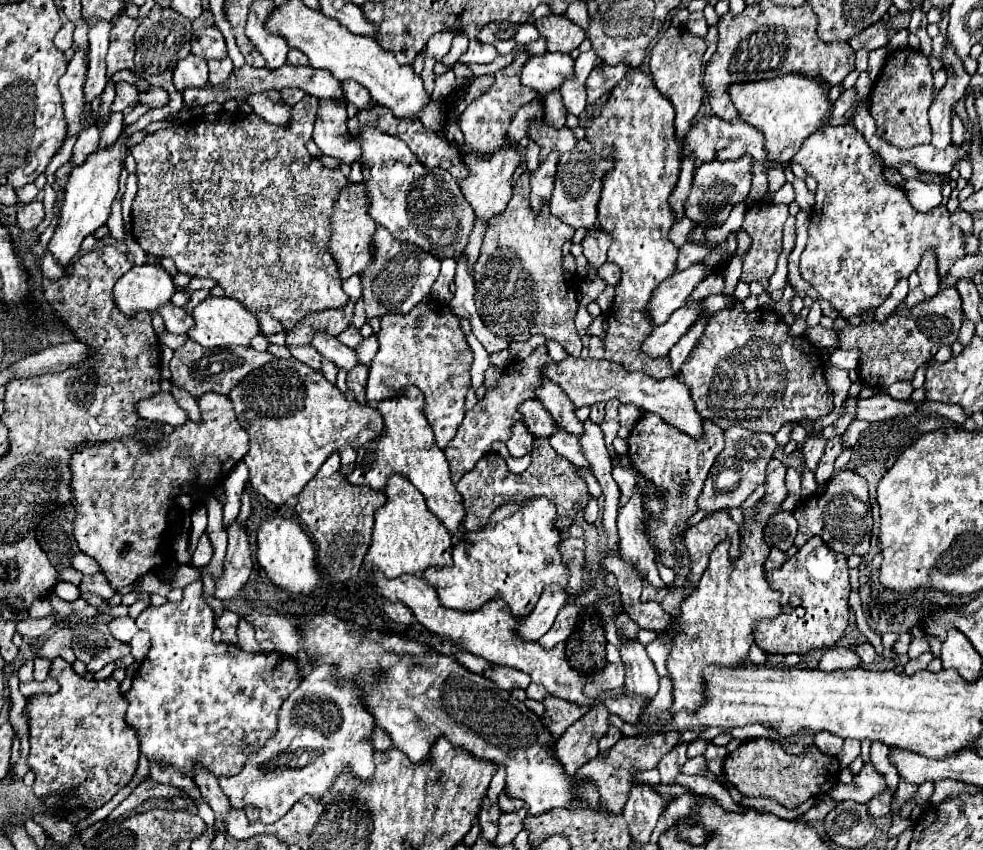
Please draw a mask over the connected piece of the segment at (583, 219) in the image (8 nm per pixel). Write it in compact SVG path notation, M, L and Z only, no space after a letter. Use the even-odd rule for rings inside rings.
M579 140L571 152L559 156L557 174L555 174L555 190L549 202L549 210L561 222L569 224L571 228L591 230L597 224L597 202L601 196L601 178L607 170L611 170L613 162L609 158L601 158L587 140Z

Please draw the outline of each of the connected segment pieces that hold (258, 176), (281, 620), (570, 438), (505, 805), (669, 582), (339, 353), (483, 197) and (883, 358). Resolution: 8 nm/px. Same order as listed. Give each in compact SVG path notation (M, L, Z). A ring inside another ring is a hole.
M305 96L301 102L297 102L293 106L293 120L289 126L275 126L275 124L269 124L269 122L257 118L255 114L245 114L241 110L237 110L237 112L221 110L217 114L195 116L177 128L157 130L155 134L145 136L143 142L139 142L131 148L131 154L137 164L135 172L137 172L137 186L139 186L137 196L133 200L131 222L133 222L133 236L137 238L141 248L147 254L153 254L157 258L165 258L165 256L173 258L179 272L183 270L189 276L213 278L227 292L229 298L239 300L249 312L257 312L257 310L271 312L271 316L277 318L285 326L287 332L293 330L299 324L299 320L305 318L309 312L319 312L325 308L339 308L339 306L345 306L349 300L349 296L341 288L337 264L331 258L331 254L327 252L329 250L329 244L327 244L329 242L329 218L333 214L333 204L335 204L341 188L347 186L347 178L341 170L325 168L305 148L305 142L311 140L311 134L313 134L317 102L319 100L313 96Z
M253 610L253 612L245 614L245 620L255 628L255 638L259 642L271 640L277 646L277 652L281 652L281 654L295 656L303 648L301 636L297 636L297 628L285 616L261 614L261 612Z
M559 428L557 434L553 434L553 436L549 438L549 442L551 442L553 450L555 450L559 456L567 458L573 466L591 470L591 466L587 466L587 458L583 456L583 450L581 450L581 446L579 446L579 438L575 438L575 434L567 434L567 432L563 432L563 430Z
M499 794L499 804L501 804L501 810L503 812L515 812L519 808L523 808L523 802L519 802L517 798L507 798L507 794Z
M655 550L655 553L656 553L655 561L656 561L661 579L663 580L663 582L665 582L667 586L670 586L670 587L673 586L674 581L677 577L676 573L673 570L661 564L661 559L660 559L661 557L659 556L659 553L657 552L657 550Z
M315 332L311 338L311 346L315 350L319 350L321 356L329 358L335 366L351 370L353 366L357 366L357 354L353 348L343 346L337 338L329 336L327 332Z
M501 146L493 156L487 158L477 158L477 156L467 153L463 155L463 161L469 174L459 182L459 188L463 196L467 198L467 204L475 210L475 218L489 224L489 220L497 214L503 214L509 198L511 198L511 176L519 164L519 152L515 146Z
M947 288L935 294L933 298L915 304L913 308L903 308L903 304L899 304L885 322L865 320L859 326L845 326L843 330L837 330L839 338L837 348L861 350L859 360L861 382L865 386L883 388L901 380L913 380L917 368L927 364L943 344L951 346L957 340L961 320L963 310L959 292L955 288Z

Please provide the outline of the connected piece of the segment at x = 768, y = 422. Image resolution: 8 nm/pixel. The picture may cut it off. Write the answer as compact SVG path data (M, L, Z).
M741 302L723 308L709 318L705 332L691 350L689 360L683 364L677 378L689 386L695 410L723 430L729 426L741 426L755 432L775 434L787 422L799 422L803 418L817 420L819 416L831 414L835 408L815 346L805 336L789 336L789 326L773 310L757 308L753 312L743 312Z

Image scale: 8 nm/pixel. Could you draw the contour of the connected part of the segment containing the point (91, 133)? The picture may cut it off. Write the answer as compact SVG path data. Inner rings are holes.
M95 126L87 128L85 132L81 132L77 142L75 142L75 148L73 148L73 158L71 158L73 168L79 166L85 158L89 158L91 152L97 150L97 144L99 144L99 130Z

